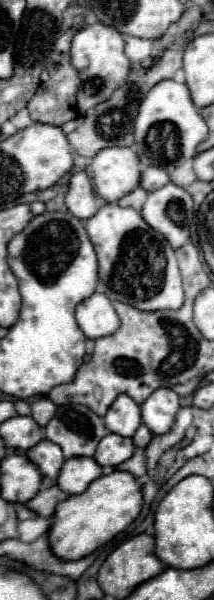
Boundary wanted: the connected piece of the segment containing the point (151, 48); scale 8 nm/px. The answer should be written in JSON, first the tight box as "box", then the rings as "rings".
{"box":[123,34,161,68],"rings":[[[123,34],[123,40],[125,40],[125,56],[131,60],[131,68],[133,64],[149,64],[151,60],[159,58],[159,56],[153,56],[155,52],[155,40],[161,40],[161,38],[137,38],[137,36],[131,36],[131,34]]]}

